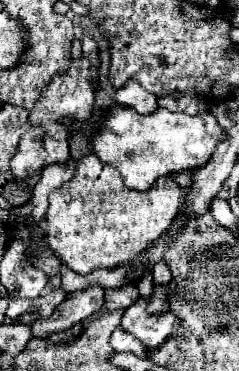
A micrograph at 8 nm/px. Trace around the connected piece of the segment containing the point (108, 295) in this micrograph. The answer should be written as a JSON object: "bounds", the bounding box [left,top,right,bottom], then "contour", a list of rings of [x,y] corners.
{"bounds":[104,284,138,310],"contour":[[[128,284],[128,286],[122,286],[122,288],[106,288],[104,290],[104,308],[106,310],[116,310],[116,308],[126,308],[128,304],[136,302],[138,300],[138,286],[136,284]]]}

